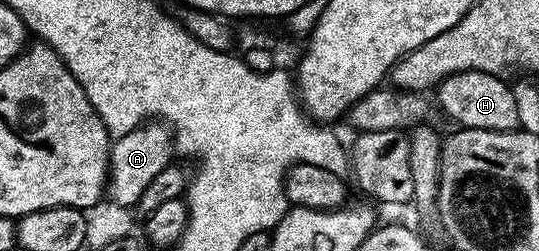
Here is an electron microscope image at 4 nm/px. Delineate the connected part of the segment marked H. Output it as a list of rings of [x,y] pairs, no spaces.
[[[463,71],[454,73],[441,81],[435,88],[434,96],[440,107],[450,118],[464,129],[482,129],[483,131],[515,131],[521,126],[520,103],[516,95],[504,84],[499,75],[481,71]]]

